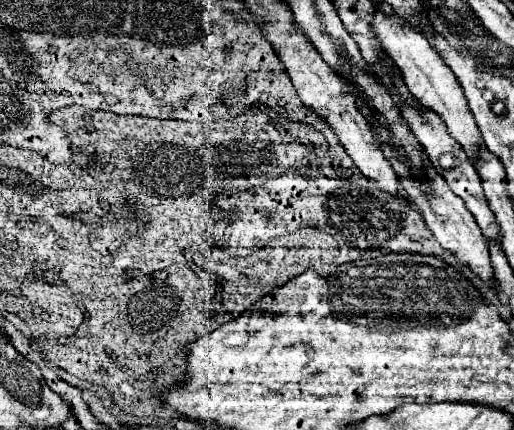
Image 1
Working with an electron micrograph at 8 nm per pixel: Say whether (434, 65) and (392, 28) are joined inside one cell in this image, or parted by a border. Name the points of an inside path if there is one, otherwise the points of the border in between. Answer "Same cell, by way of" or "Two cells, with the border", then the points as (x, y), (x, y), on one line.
Same cell, by way of (412, 48)

